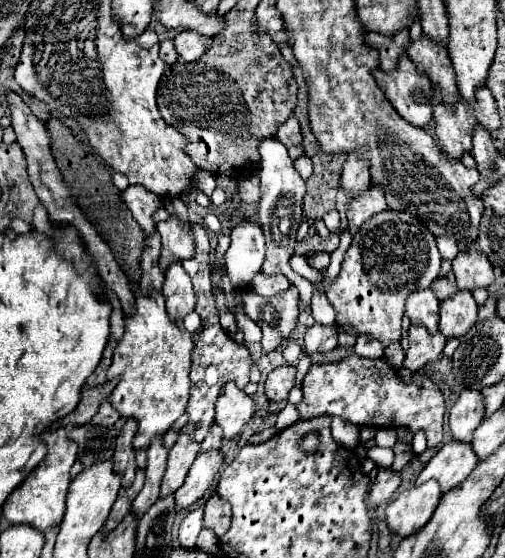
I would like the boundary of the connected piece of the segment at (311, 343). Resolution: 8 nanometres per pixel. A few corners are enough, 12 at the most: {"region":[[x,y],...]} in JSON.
{"region":[[313,325],[305,335],[305,353],[337,347],[337,325]]}

